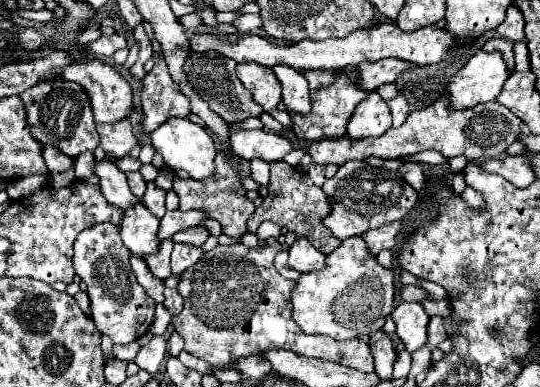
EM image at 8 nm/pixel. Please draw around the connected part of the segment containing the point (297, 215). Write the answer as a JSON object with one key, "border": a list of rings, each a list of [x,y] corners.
{"border":[[[284,161],[272,163],[270,173],[272,175],[270,175],[270,185],[268,185],[268,197],[262,201],[260,207],[256,207],[256,213],[250,217],[248,231],[256,233],[256,229],[262,221],[272,221],[278,227],[286,227],[296,237],[306,237],[324,255],[332,253],[340,245],[340,239],[332,237],[332,233],[328,233],[328,229],[324,229],[324,225],[322,225],[322,219],[330,213],[328,197],[324,195],[324,191],[320,187],[316,187],[306,173],[290,167]]]}

